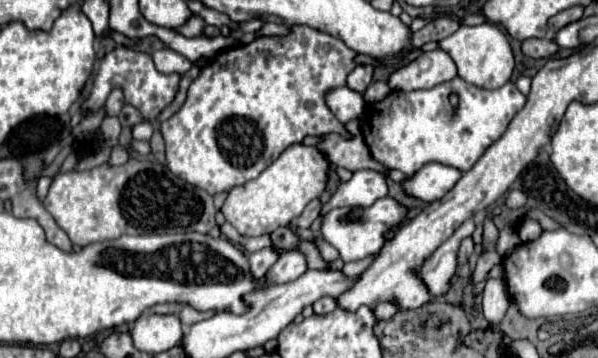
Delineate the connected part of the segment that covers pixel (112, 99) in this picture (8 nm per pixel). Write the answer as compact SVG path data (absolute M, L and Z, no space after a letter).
M114 90L106 102L106 116L118 116L120 108L122 108L122 92Z

